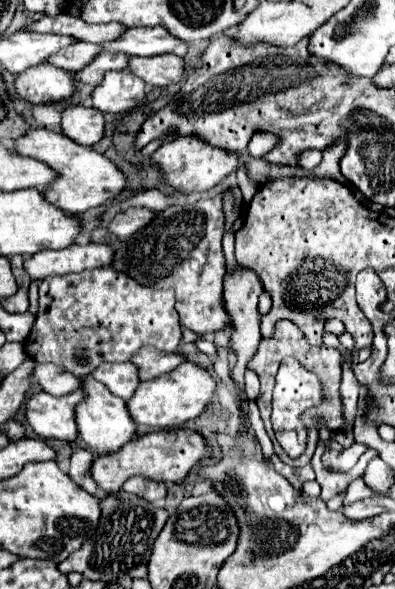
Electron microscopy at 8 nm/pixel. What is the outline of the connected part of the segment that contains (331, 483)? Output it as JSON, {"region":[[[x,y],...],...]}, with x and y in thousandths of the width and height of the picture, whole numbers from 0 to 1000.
{"region":[[[808,747],[803,752],[803,759],[790,778],[790,791],[800,806],[800,818],[815,825],[815,839],[810,839],[810,846],[820,846],[820,849],[830,849],[830,846],[841,846],[841,842],[851,842],[856,835],[866,835],[866,832],[876,832],[881,829],[881,822],[911,810],[924,800],[932,786],[942,778],[957,774],[952,764],[934,761],[922,771],[914,772],[906,781],[901,791],[886,796],[881,801],[835,801],[820,795],[813,784],[813,774],[823,767],[823,761],[843,762],[856,767],[868,764],[868,759],[861,757],[846,747],[830,747],[823,750]]]}

